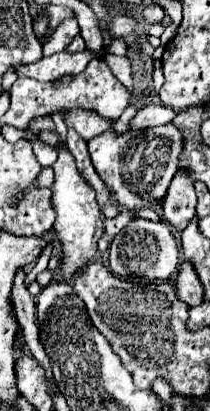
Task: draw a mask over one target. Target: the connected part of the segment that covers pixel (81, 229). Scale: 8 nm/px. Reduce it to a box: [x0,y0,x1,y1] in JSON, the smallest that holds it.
[51,148,103,280]

